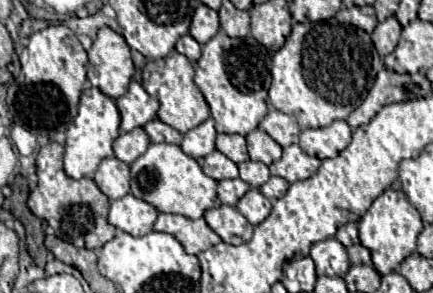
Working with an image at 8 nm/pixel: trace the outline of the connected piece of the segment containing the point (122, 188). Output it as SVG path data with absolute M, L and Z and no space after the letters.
M108 157L98 165L94 181L110 201L120 199L130 191L130 167L116 157Z

